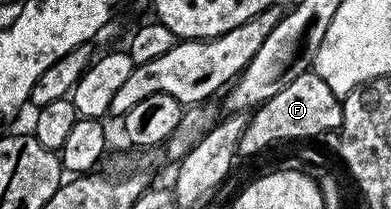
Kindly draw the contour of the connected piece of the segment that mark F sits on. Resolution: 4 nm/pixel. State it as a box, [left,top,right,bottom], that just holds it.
[239,71,343,157]

